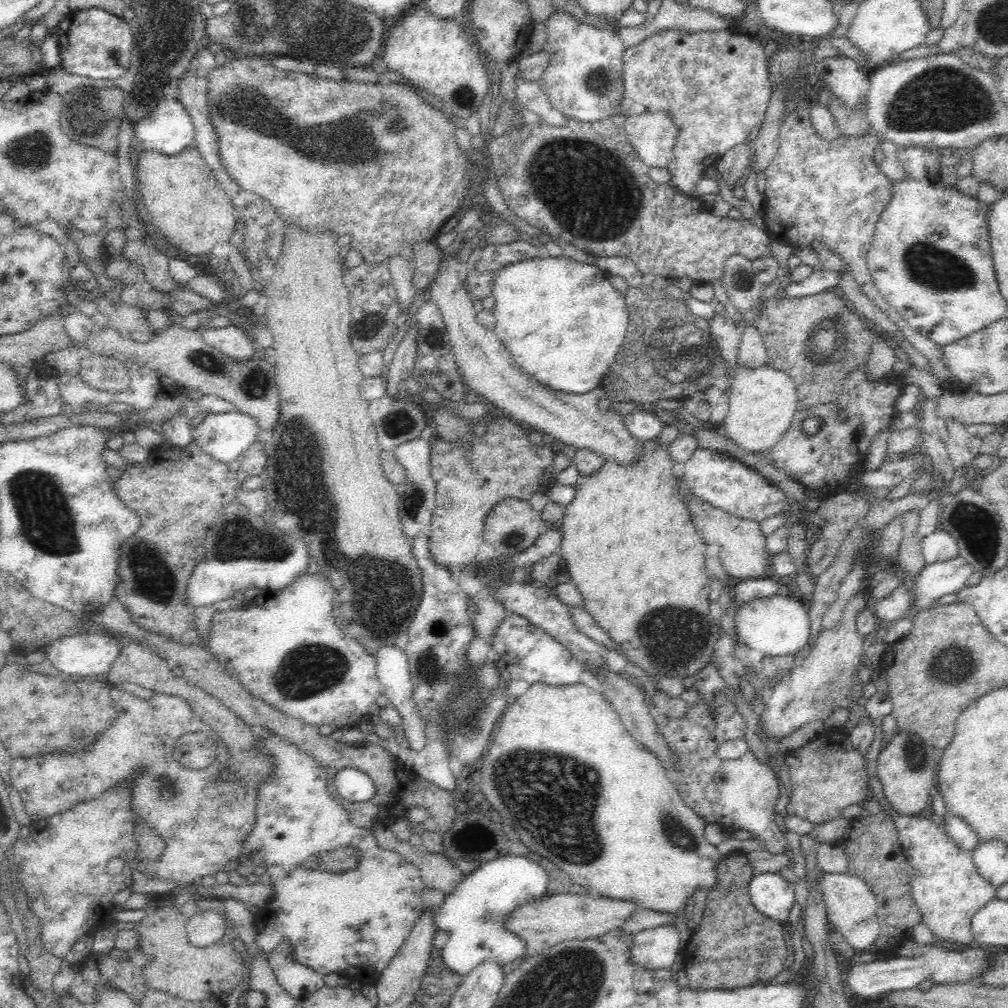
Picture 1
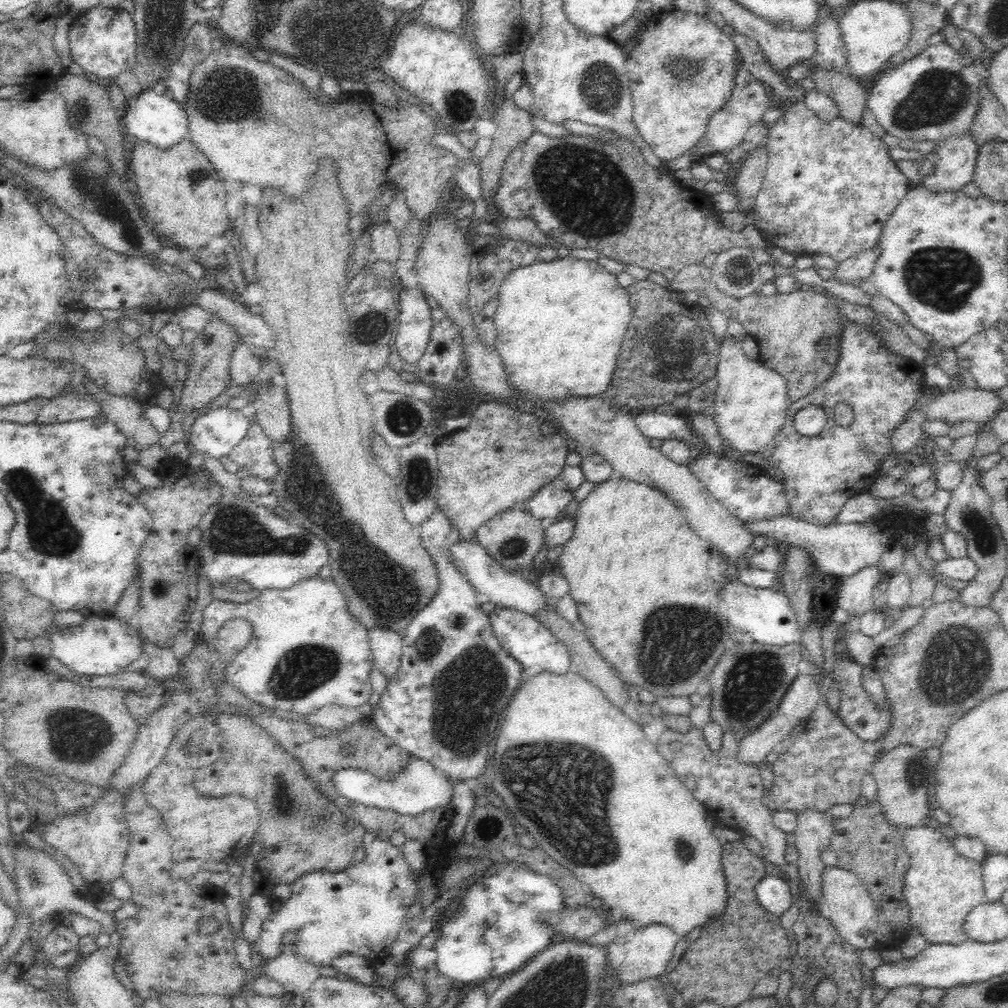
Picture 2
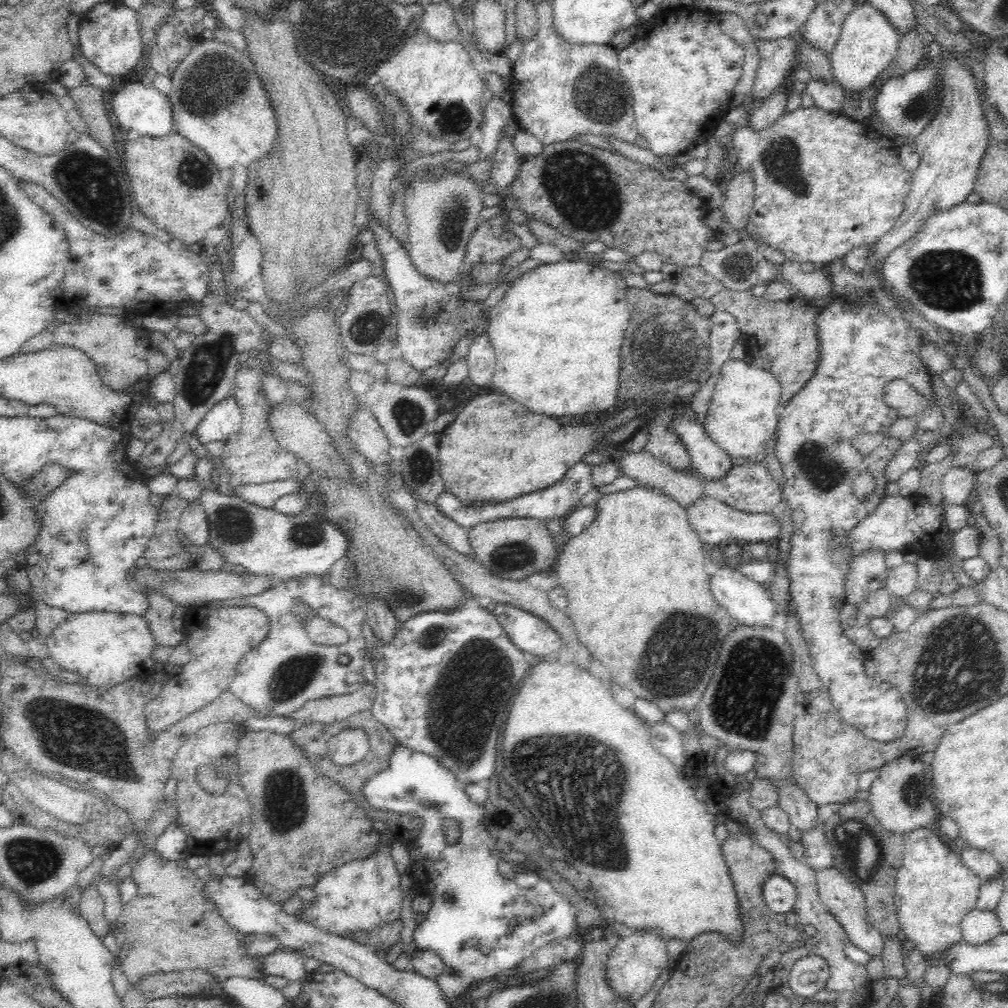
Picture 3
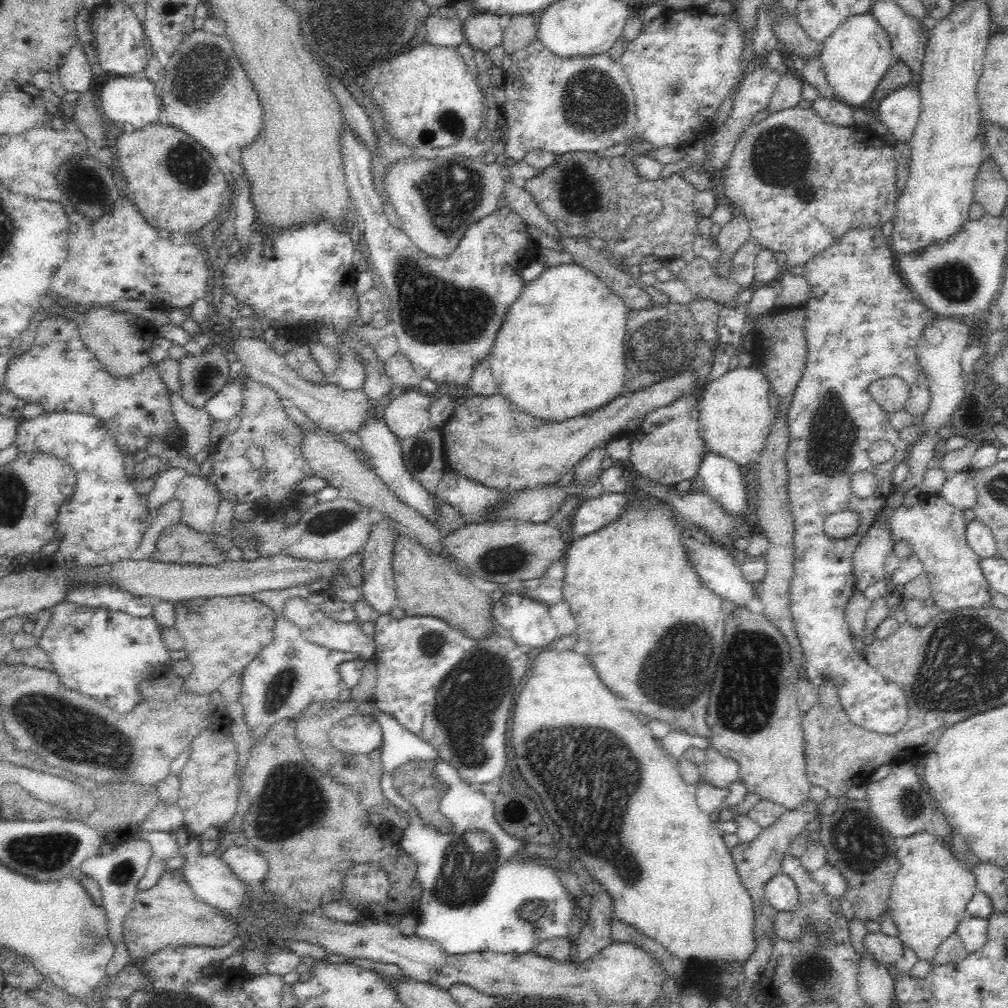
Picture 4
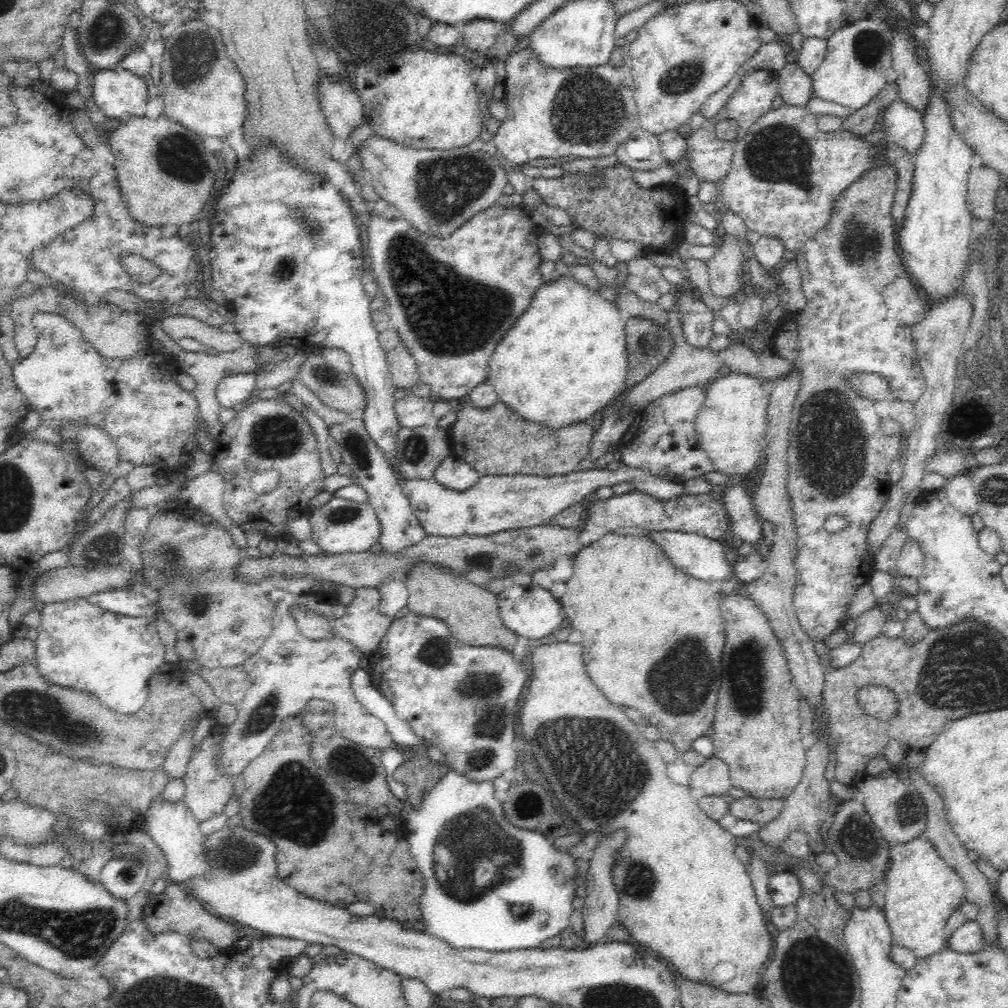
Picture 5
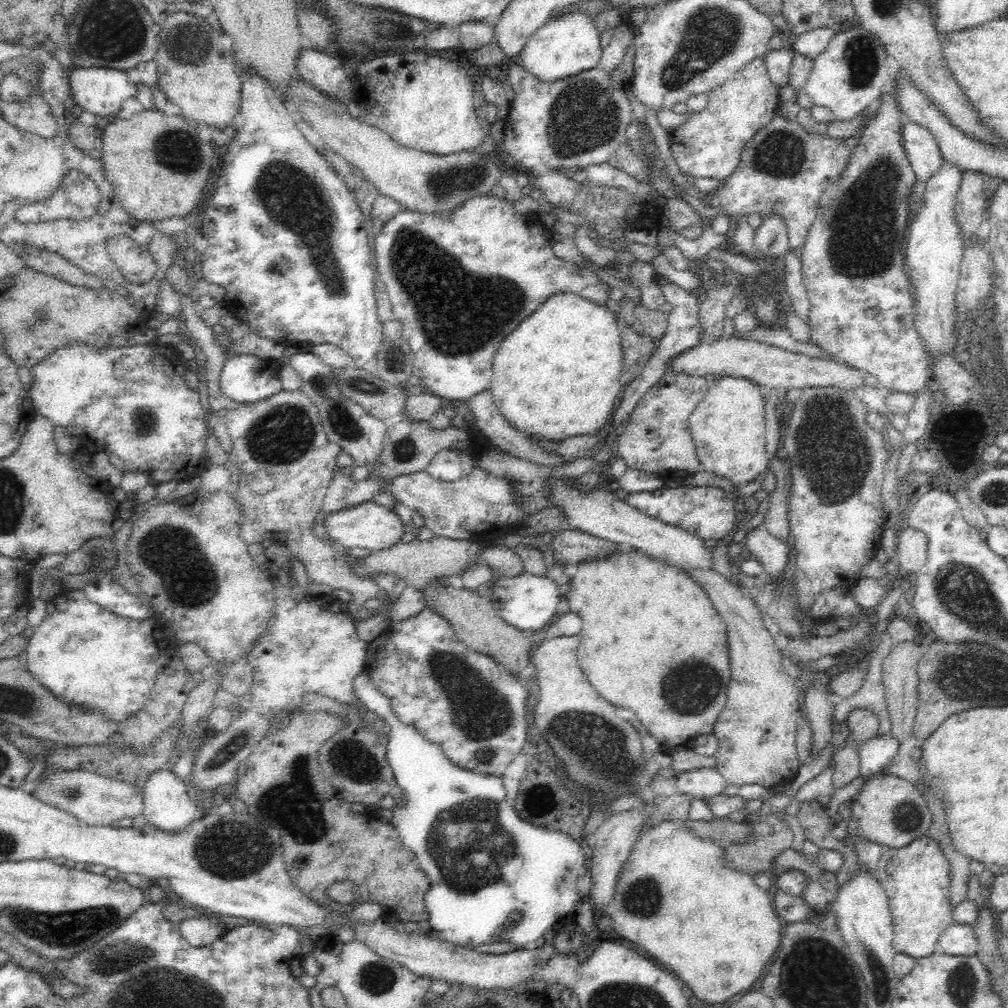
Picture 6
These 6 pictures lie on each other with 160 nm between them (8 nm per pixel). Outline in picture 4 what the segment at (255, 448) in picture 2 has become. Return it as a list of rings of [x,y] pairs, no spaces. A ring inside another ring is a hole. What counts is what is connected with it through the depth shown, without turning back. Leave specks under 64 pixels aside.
[[[247,374],[246,376],[243,376],[243,388],[241,389],[241,394],[243,397],[243,406],[240,410],[241,423],[232,434],[230,434],[228,437],[226,436],[223,441],[213,446],[214,449],[210,455],[214,461],[211,480],[213,480],[213,484],[217,486],[217,489],[221,493],[221,496],[226,498],[226,500],[230,500],[230,502],[233,502],[233,504],[236,504],[236,502],[254,503],[255,501],[258,501],[258,498],[260,498],[260,496],[267,496],[267,500],[269,500],[270,504],[280,504],[280,502],[282,502],[282,498],[286,498],[286,496],[294,496],[295,493],[300,493],[292,491],[292,486],[294,486],[294,484],[298,484],[298,482],[300,482],[302,478],[306,478],[306,476],[313,475],[312,469],[310,469],[310,465],[308,465],[307,460],[302,456],[302,451],[300,450],[300,438],[302,438],[302,435],[300,434],[302,434],[302,431],[300,431],[300,427],[298,427],[298,425],[296,425],[296,423],[294,423],[289,417],[286,416],[286,413],[284,413],[282,400],[278,397],[278,394],[268,386],[255,382],[254,379],[250,378],[250,376],[247,376]],[[250,446],[257,447],[258,450],[264,451],[265,462],[260,469],[255,469],[252,463],[250,463],[248,460],[248,457],[246,457],[246,450],[247,448],[250,448]]]

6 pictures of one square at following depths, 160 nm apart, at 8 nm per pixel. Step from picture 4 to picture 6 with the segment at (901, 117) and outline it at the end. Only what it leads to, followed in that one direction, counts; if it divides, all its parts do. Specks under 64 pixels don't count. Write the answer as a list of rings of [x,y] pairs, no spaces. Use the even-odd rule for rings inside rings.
[[[903,119],[902,146],[910,166],[920,182],[926,182],[938,170],[943,154],[933,134],[916,123]]]

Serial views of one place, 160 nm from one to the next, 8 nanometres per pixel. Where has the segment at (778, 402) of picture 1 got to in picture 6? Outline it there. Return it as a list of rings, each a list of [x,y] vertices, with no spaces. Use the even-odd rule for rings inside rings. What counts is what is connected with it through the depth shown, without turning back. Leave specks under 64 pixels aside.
[[[717,377],[710,385],[706,398],[700,401],[697,408],[689,416],[689,427],[693,436],[698,460],[701,462],[700,470],[725,476],[734,485],[746,484],[754,481],[768,466],[769,454],[765,445],[765,400],[760,394],[760,386],[742,377]]]

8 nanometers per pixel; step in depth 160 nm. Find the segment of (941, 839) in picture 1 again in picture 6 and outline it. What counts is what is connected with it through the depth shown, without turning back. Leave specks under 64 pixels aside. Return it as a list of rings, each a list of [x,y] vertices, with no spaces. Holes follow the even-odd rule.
[[[924,835],[902,848],[881,853],[878,874],[893,920],[893,947],[915,959],[936,952],[940,933],[955,922],[950,907],[950,863],[939,843]],[[888,864],[892,864],[890,872]]]

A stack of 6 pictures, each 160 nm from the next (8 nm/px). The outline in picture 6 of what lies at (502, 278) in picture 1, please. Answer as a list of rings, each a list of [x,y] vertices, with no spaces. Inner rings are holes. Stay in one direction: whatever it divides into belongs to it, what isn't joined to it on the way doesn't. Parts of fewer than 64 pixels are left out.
[[[557,293],[542,302],[533,314],[530,314],[508,338],[502,342],[502,346],[495,352],[493,358],[493,380],[488,390],[492,392],[495,405],[514,428],[525,434],[548,437],[550,440],[562,440],[578,434],[596,434],[602,428],[612,412],[615,410],[624,386],[620,383],[620,373],[623,369],[623,350],[621,343],[621,329],[617,315],[611,312],[605,305],[598,305],[587,298],[582,298],[573,293]]]

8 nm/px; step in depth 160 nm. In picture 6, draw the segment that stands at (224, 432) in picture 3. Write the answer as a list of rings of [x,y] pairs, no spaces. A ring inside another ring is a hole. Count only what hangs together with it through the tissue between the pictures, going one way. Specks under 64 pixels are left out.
[[[254,355],[228,357],[222,367],[219,390],[228,399],[246,404],[272,397],[274,394],[283,391],[282,382],[278,377],[283,362],[284,360],[261,359]]]

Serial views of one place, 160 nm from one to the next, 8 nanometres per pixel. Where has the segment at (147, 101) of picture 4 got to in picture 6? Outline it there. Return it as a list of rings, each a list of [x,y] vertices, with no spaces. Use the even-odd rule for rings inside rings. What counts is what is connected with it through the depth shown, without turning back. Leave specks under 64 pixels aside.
[[[106,67],[72,68],[69,89],[75,104],[97,116],[116,114],[137,93],[126,70]]]

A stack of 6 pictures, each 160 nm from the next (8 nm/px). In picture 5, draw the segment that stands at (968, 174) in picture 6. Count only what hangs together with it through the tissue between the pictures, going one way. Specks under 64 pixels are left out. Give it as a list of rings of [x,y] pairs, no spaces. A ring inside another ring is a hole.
[[[986,166],[971,168],[966,200],[974,217],[991,220],[1000,186],[1005,185],[1000,173]]]

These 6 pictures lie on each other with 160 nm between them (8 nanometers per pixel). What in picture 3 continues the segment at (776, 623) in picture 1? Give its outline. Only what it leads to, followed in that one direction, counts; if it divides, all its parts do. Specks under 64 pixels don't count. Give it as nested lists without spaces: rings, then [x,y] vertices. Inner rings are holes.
[[[724,565],[710,576],[709,585],[716,602],[724,607],[740,626],[772,628],[771,622],[778,612],[776,602],[773,601],[766,584],[758,584],[746,578],[738,569]]]

